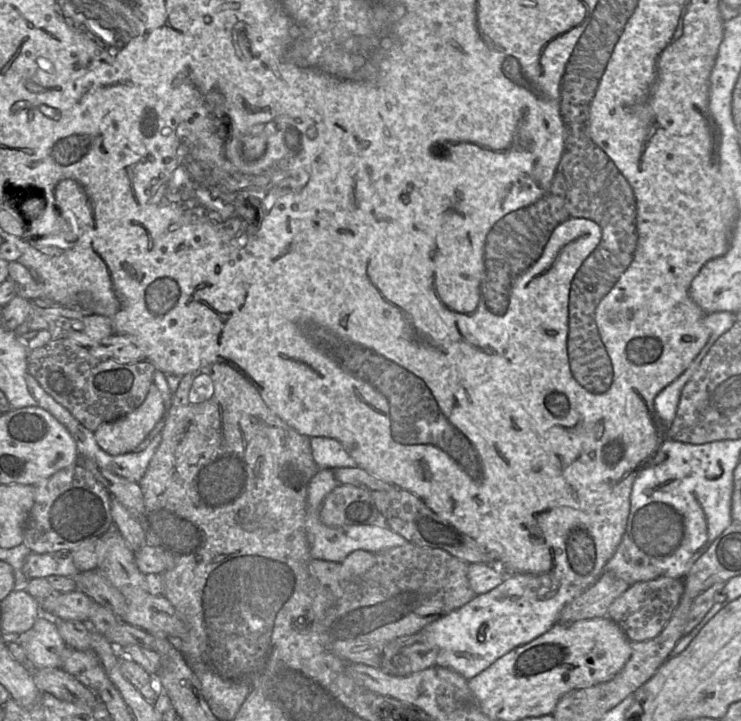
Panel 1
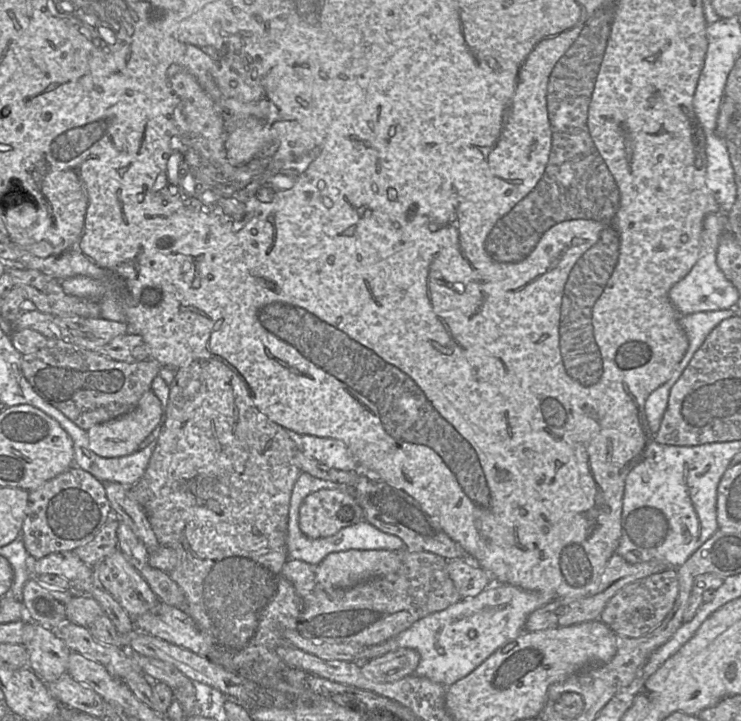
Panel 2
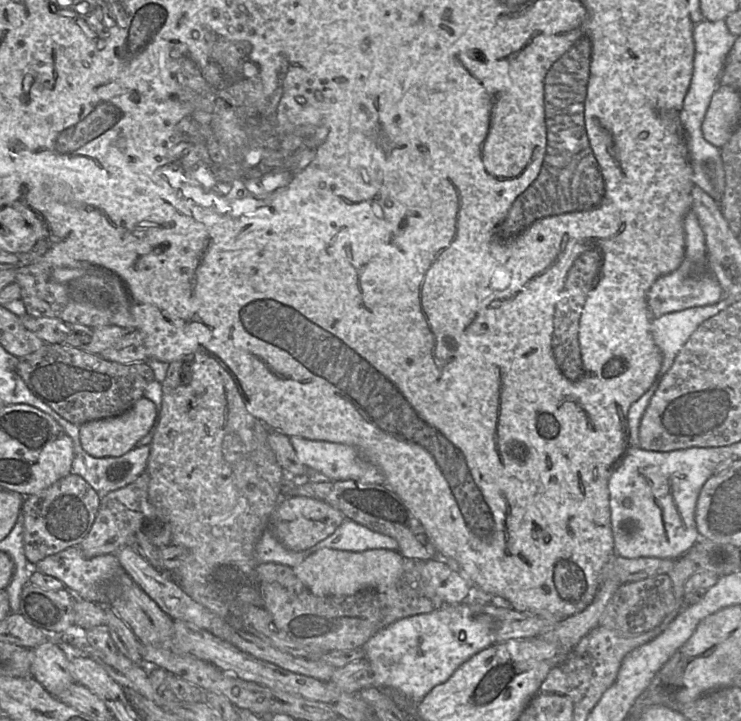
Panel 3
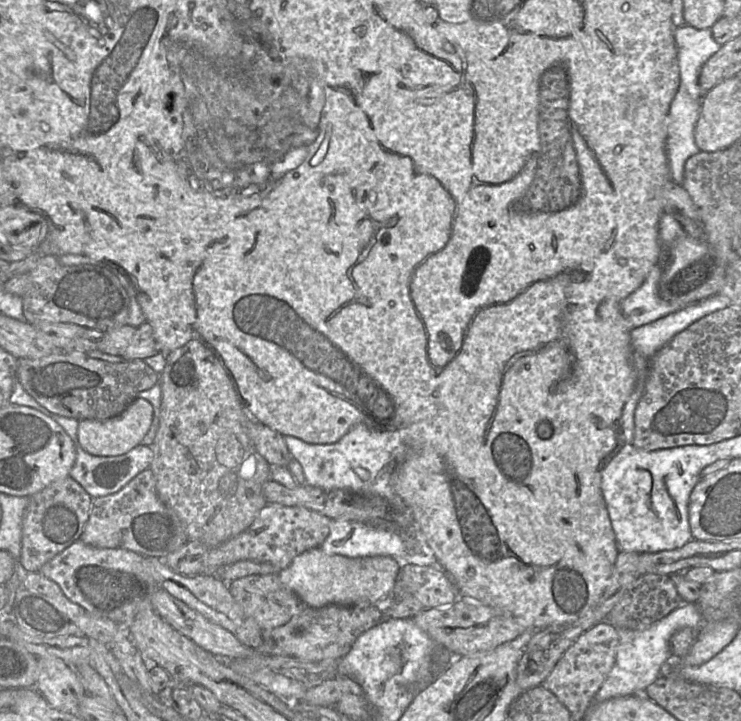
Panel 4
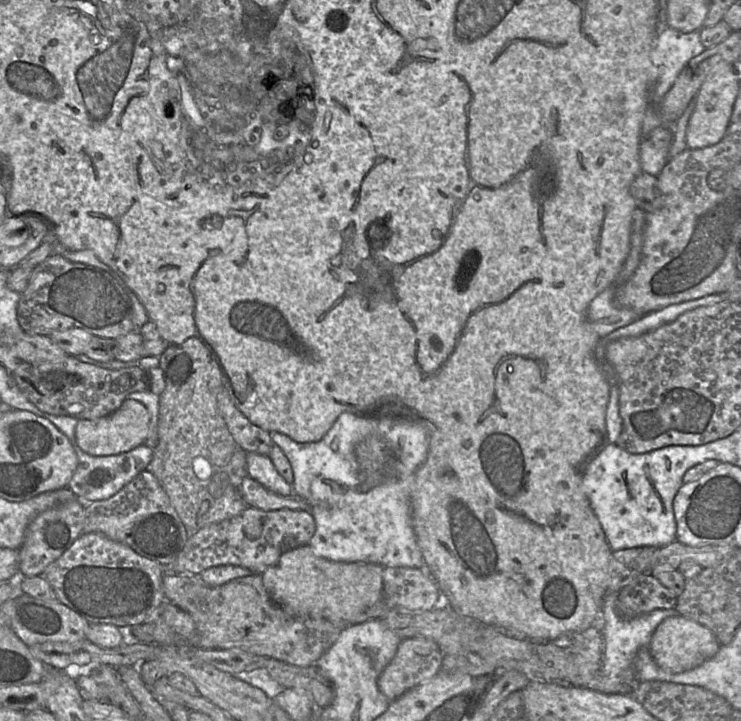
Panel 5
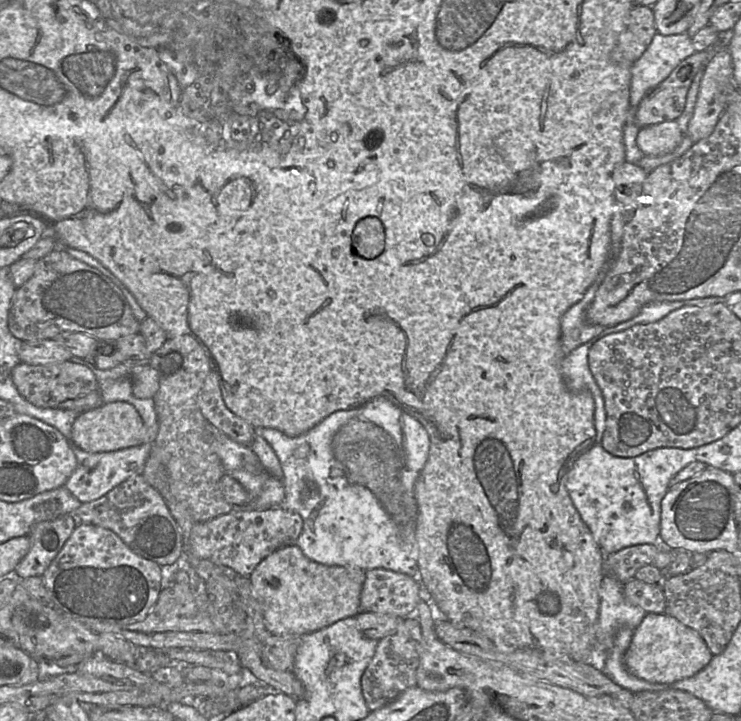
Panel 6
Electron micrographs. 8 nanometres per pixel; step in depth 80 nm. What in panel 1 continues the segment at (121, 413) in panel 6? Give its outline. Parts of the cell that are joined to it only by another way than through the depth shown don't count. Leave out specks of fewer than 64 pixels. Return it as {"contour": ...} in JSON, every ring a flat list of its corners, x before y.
{"contour":[[152,383,142,404,116,420,101,424,94,431,95,440,110,455,134,452,160,420,163,410,161,393]]}

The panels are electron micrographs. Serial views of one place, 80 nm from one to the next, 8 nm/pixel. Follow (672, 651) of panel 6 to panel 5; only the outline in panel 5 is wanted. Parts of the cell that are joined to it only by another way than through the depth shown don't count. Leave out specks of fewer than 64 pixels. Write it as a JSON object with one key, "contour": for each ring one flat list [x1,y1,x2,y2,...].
{"contour":[[676,615,665,618,657,626,646,648,658,667,670,673,681,673,693,669,715,656,720,646,710,629]]}

